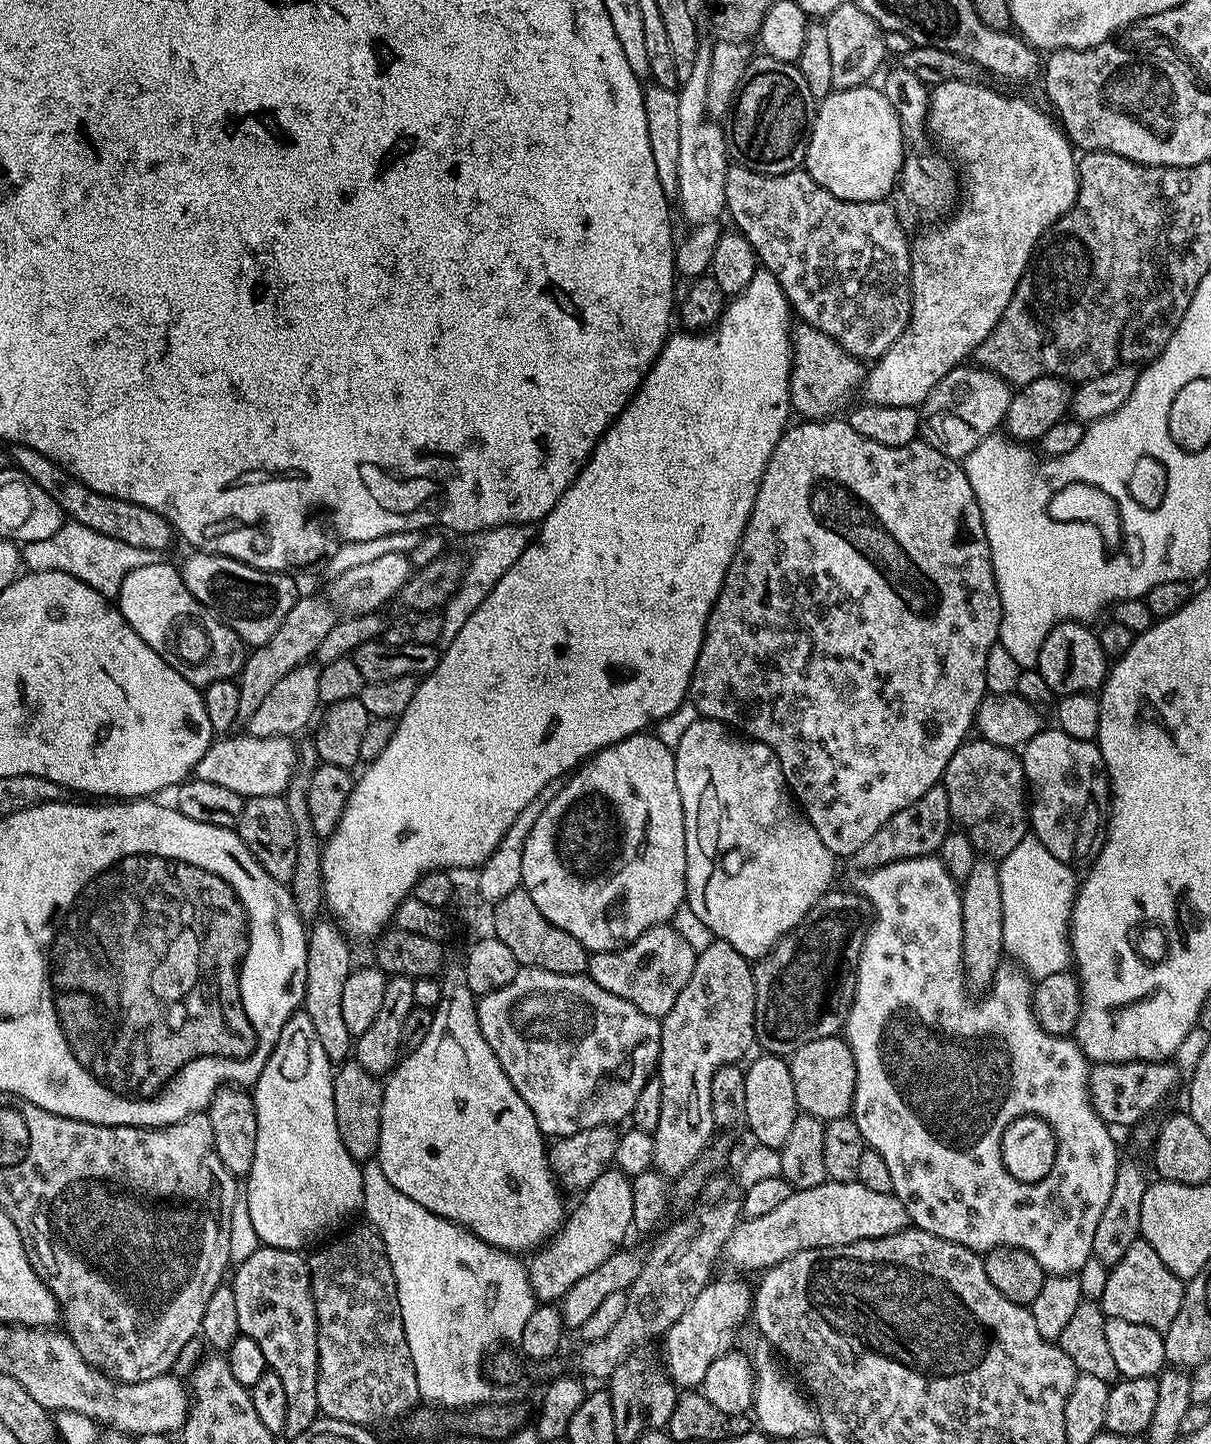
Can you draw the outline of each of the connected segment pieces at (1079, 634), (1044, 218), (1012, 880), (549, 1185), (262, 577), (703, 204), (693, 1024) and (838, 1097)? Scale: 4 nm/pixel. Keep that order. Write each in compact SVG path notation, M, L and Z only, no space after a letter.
M1064 620L1046 634L1046 642L1042 642L1042 650L1038 654L1035 669L1046 680L1056 698L1070 694L1090 692L1099 693L1108 676L1110 658L1102 650L1100 637L1091 632L1087 623L1078 620Z
M971 79L955 80L954 82L942 82L931 89L928 98L928 123L927 131L941 144L941 149L949 148L953 152L951 155L964 163L964 172L962 168L962 203L947 217L945 224L940 224L937 228L932 228L929 232L924 232L920 237L913 239L910 244L912 254L912 317L908 319L906 330L867 369L866 379L862 385L863 399L869 404L878 406L910 406L916 408L923 405L924 399L950 374L950 370L961 367L964 360L975 353L976 347L984 341L986 337L994 330L994 326L1004 316L1006 306L1022 278L1022 274L1027 270L1028 263L1032 260L1032 251L1036 248L1041 236L1051 228L1058 218L1062 218L1072 208L1078 194L1078 156L1074 151L1074 145L1067 135L1058 127L1057 121L1051 115L1047 116L1040 108L1035 108L1028 100L1019 100L1016 96L1003 96L1000 92L995 92L992 88L987 88L984 84L972 84Z
M1031 834L1024 837L1010 854L999 861L1002 878L1002 938L1004 951L1033 981L1040 981L1059 972L1069 971L1072 959L1072 942L1070 929L1072 926L1072 907L1076 901L1078 876L1075 876L1073 865L1062 862L1038 842Z
M460 962L451 964L449 963L443 969L438 980L441 998L436 1007L431 1009L432 1021L426 1039L423 1040L422 1046L418 1046L418 1050L407 1053L401 1059L400 1063L392 1069L384 1084L378 1163L382 1166L382 1174L386 1174L390 1186L394 1186L394 1190L406 1194L406 1198L410 1198L410 1202L418 1202L418 1206L438 1214L450 1222L461 1224L463 1228L474 1233L482 1242L486 1242L490 1246L500 1248L504 1252L524 1254L527 1248L539 1249L559 1232L566 1219L566 1207L564 1208L564 1200L560 1197L562 1189L556 1177L552 1175L552 1167L548 1164L546 1137L541 1132L530 1106L526 1106L526 1102L522 1102L522 1094L518 1094L518 1090L514 1090L514 1082L510 1082L510 1078L506 1078L506 1070L502 1070L494 1050L490 1050L490 1042L486 1042L486 1038L482 1038L482 1026L478 1026L478 1014L476 1013L478 998L472 993L470 986L466 986L464 965Z
M217 552L191 553L179 565L180 576L184 579L186 590L198 598L200 604L212 609L225 624L230 625L234 634L246 646L265 644L274 630L282 626L286 614L295 606L298 595L296 584L291 575L258 570L246 562L238 562Z
M702 46L696 55L694 70L690 70L690 78L686 78L678 88L678 127L680 128L680 153L678 153L678 190L674 197L680 203L680 212L689 220L689 225L710 224L717 219L719 212L725 211L726 174L730 167L728 141L723 127L715 119L708 116L706 108L706 82L709 81L711 64L711 47Z
M713 939L706 950L698 953L694 974L682 986L682 994L670 1014L660 1020L660 1063L658 1079L662 1086L662 1114L652 1133L654 1138L653 1168L669 1178L679 1178L695 1166L697 1160L709 1151L712 1132L717 1131L716 1119L710 1110L710 1082L724 1064L740 1064L743 1056L754 1048L756 1039L756 991L752 977L752 964L730 942Z
M834 1035L806 1042L806 1046L792 1053L788 1065L790 1078L794 1078L796 1107L803 1115L827 1122L851 1113L856 1081L856 1059L847 1040Z

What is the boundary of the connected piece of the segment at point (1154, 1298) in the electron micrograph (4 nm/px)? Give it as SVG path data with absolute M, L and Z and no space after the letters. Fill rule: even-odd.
M1138 1239L1118 1263L1111 1265L1106 1278L1106 1290L1102 1290L1099 1305L1105 1317L1122 1322L1138 1322L1142 1326L1159 1328L1161 1330L1174 1322L1174 1314L1182 1306L1185 1281L1177 1278L1172 1271L1158 1258L1154 1246Z

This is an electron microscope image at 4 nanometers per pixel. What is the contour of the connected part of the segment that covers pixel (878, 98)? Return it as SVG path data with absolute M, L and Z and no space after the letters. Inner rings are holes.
M872 87L834 90L816 105L816 117L812 120L812 133L808 135L808 149L802 168L810 174L810 178L814 178L814 182L818 182L818 186L830 190L834 198L850 202L883 200L891 188L893 191L897 187L900 171L904 168L906 141L896 105L884 97L879 87Z

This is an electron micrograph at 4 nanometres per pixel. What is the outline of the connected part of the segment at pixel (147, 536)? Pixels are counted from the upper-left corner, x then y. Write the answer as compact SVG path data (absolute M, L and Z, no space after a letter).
M15 445L10 452L10 460L19 468L30 482L38 482L54 502L60 504L69 521L90 526L90 530L98 530L98 534L106 534L106 538L118 538L118 542L127 542L129 546L138 546L142 550L163 553L174 541L172 523L162 514L150 510L146 506L138 506L134 502L126 502L122 498L110 498L110 494L98 494L98 490L90 490L80 480L73 480L62 466L58 466L46 454L38 454L30 446Z

